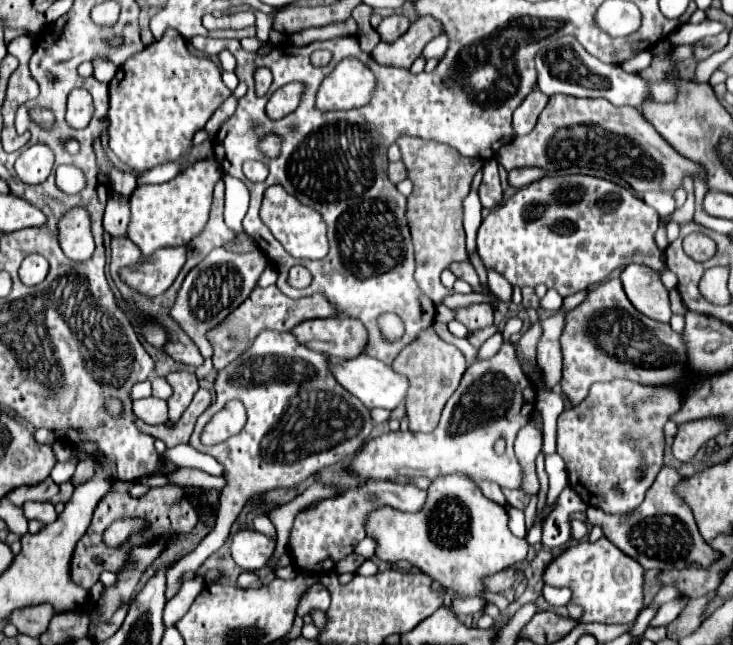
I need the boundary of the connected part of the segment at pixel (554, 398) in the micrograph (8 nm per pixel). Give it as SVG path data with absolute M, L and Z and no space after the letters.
M556 389L538 391L536 409L542 413L542 425L544 425L544 429L542 429L544 431L542 453L550 455L556 451L556 419L564 411L564 399Z

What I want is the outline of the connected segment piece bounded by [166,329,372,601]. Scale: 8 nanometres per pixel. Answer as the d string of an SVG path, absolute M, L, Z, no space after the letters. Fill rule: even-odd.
M262 331L254 345L240 355L240 359L232 361L224 367L224 371L218 371L214 389L216 401L198 417L190 445L196 451L212 455L224 467L226 487L220 495L214 531L202 539L194 553L182 557L168 569L168 601L182 587L182 575L188 571L196 573L206 557L224 545L232 523L246 505L246 499L262 491L298 485L316 475L322 467L334 465L344 457L352 457L370 439L372 431L370 411L354 395L348 395L348 391L340 387L328 369L328 357L302 347L288 331ZM230 399L238 399L246 407L248 421L244 429L220 445L202 445L202 427Z

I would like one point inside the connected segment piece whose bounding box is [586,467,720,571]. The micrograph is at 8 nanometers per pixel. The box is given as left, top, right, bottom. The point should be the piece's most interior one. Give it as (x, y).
(661, 534)

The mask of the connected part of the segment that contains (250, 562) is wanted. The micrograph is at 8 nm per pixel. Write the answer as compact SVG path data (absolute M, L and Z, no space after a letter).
M244 527L232 539L232 557L246 571L258 571L270 559L276 543L256 529Z

